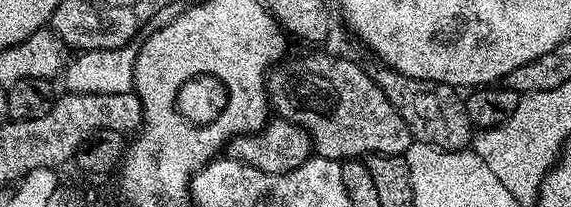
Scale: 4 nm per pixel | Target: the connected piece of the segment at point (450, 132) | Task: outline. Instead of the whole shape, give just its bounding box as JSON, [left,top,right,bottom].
[373,66,473,152]

